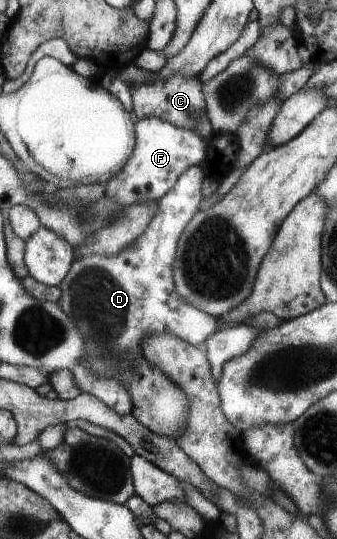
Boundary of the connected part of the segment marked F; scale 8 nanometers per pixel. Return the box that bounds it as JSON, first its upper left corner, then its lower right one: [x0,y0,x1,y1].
[105,117,208,207]

